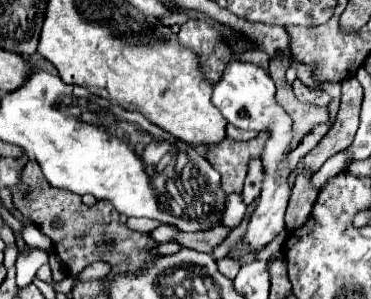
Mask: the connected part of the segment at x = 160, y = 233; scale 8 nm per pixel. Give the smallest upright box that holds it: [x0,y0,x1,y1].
[150,225,178,243]

